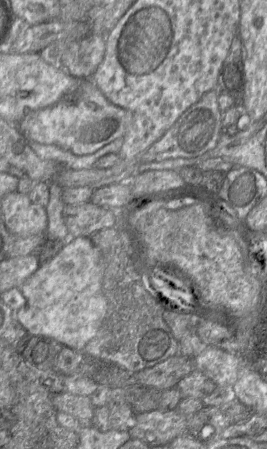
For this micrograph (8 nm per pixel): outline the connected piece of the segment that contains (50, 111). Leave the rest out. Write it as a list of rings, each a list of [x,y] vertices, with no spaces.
[[[91,78],[80,79],[78,88],[56,104],[27,113],[17,124],[29,142],[54,144],[76,155],[89,155],[123,137],[131,114],[111,103]]]

